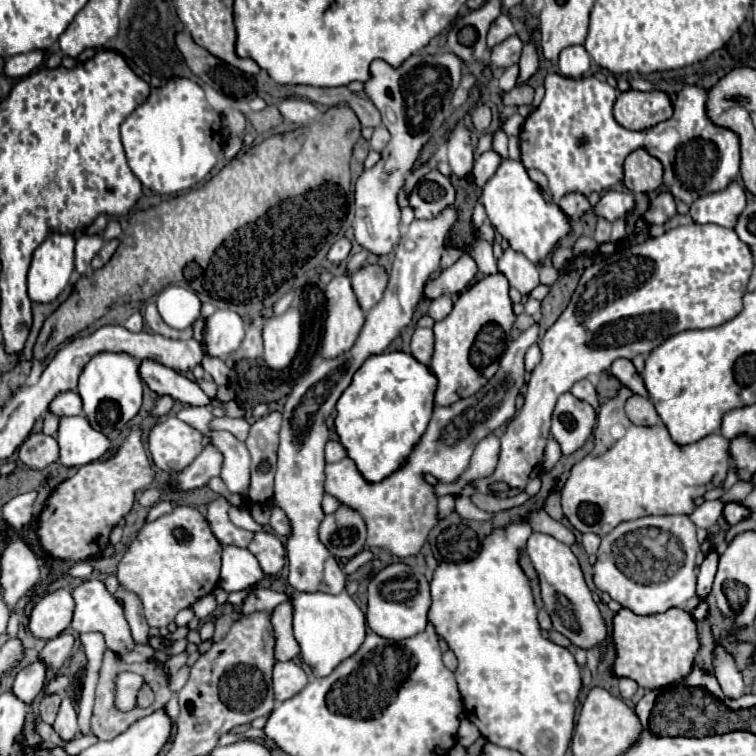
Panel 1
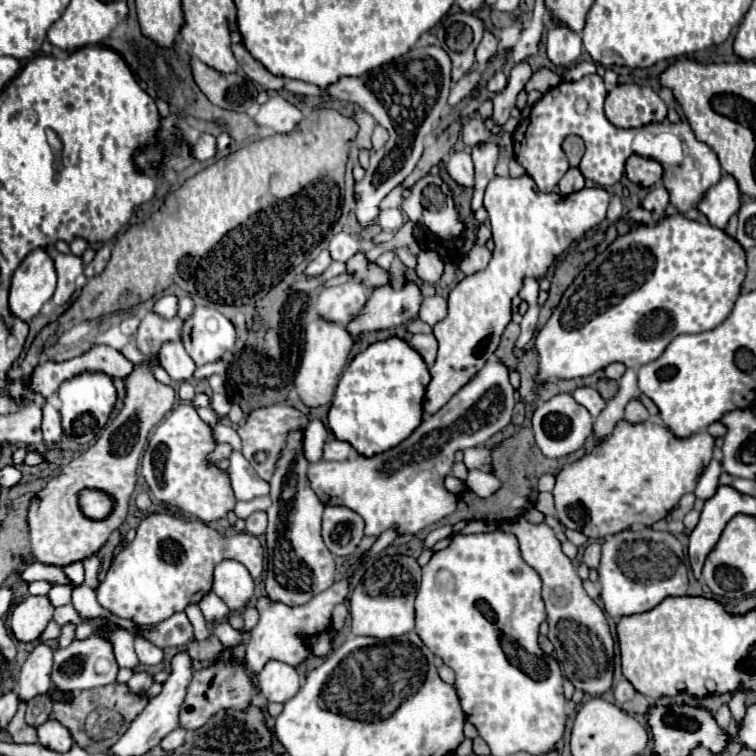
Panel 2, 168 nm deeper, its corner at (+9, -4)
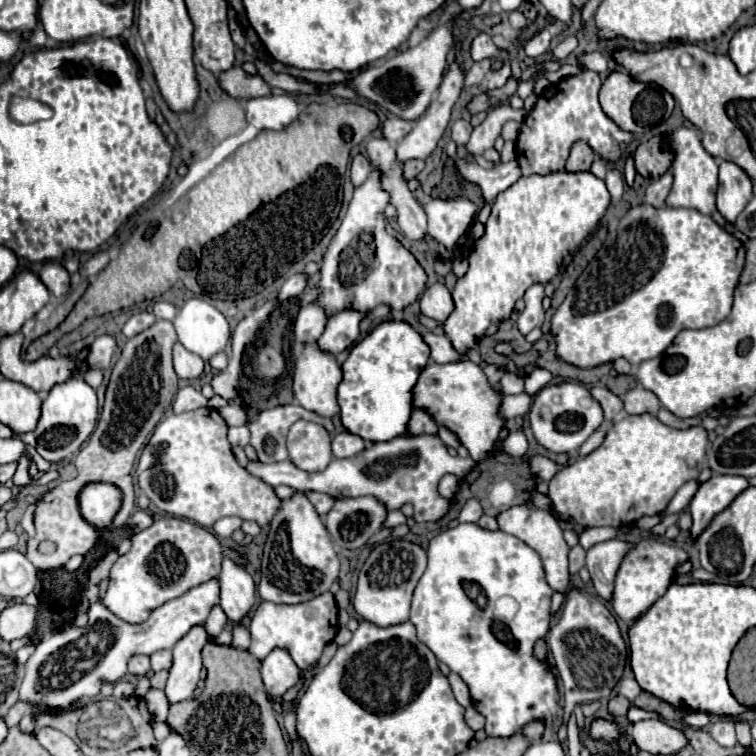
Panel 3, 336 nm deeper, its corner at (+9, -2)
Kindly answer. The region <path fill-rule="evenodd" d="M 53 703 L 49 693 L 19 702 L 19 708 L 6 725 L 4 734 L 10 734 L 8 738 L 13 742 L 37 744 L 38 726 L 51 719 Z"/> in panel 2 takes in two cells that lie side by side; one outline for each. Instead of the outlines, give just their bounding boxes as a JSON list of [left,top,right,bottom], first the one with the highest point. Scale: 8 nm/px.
[[25,694,53,728],[4,701,37,744]]

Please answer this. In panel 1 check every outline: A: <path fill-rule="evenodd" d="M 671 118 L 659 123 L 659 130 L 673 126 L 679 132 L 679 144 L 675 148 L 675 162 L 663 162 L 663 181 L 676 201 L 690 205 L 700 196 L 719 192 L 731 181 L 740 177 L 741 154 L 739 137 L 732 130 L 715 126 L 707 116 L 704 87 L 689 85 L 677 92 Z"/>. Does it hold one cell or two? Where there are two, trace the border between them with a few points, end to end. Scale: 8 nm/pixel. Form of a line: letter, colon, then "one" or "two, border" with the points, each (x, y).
A: one

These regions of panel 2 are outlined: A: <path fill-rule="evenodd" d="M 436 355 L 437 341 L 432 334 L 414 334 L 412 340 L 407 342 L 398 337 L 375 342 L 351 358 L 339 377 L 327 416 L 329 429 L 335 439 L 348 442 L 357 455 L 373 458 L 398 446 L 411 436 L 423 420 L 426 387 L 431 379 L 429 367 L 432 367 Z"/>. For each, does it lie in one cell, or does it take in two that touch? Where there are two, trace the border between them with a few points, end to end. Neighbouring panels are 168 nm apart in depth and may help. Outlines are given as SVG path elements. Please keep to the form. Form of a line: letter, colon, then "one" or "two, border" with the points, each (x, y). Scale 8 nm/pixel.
A: two, border (407, 342), (419, 355), (428, 367)

